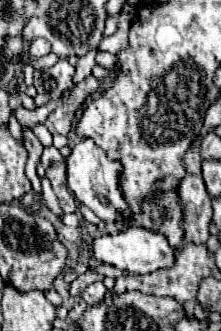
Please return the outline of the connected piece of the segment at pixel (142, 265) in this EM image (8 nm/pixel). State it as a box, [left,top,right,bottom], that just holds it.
[94,227,176,275]

